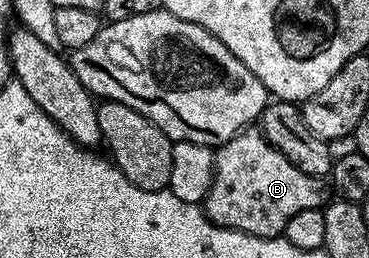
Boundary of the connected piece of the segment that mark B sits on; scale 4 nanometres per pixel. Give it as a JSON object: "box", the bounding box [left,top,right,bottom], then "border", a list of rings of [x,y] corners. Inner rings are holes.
{"box":[202,129,324,239],"border":[[[245,129],[215,148],[214,177],[202,204],[209,221],[231,231],[254,237],[275,239],[283,236],[286,221],[302,209],[323,208],[324,187],[315,175],[302,173],[268,141],[258,129]]]}

